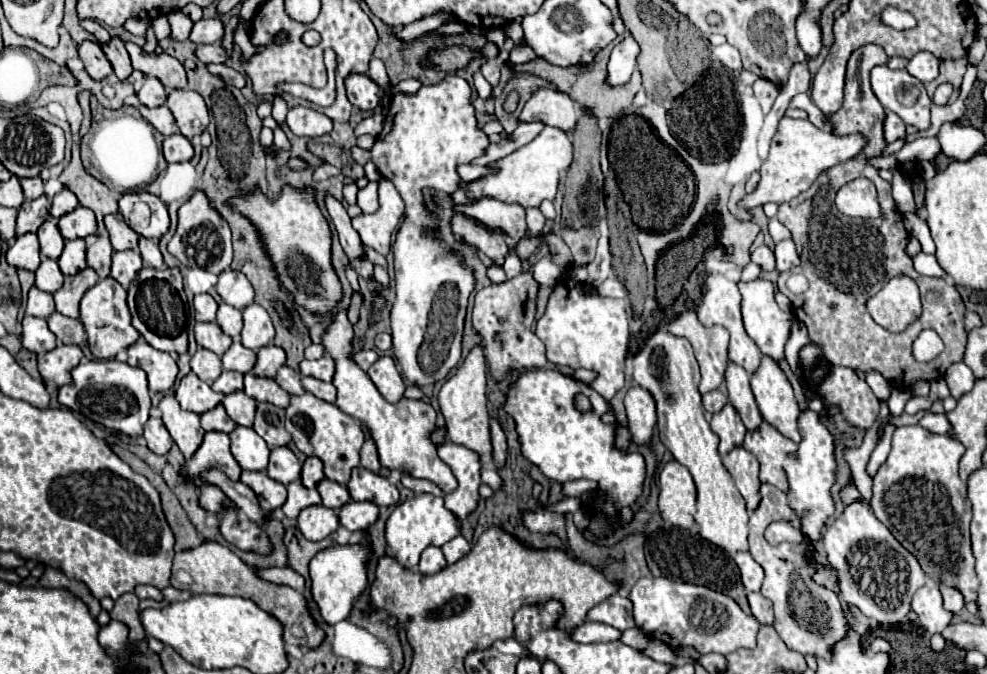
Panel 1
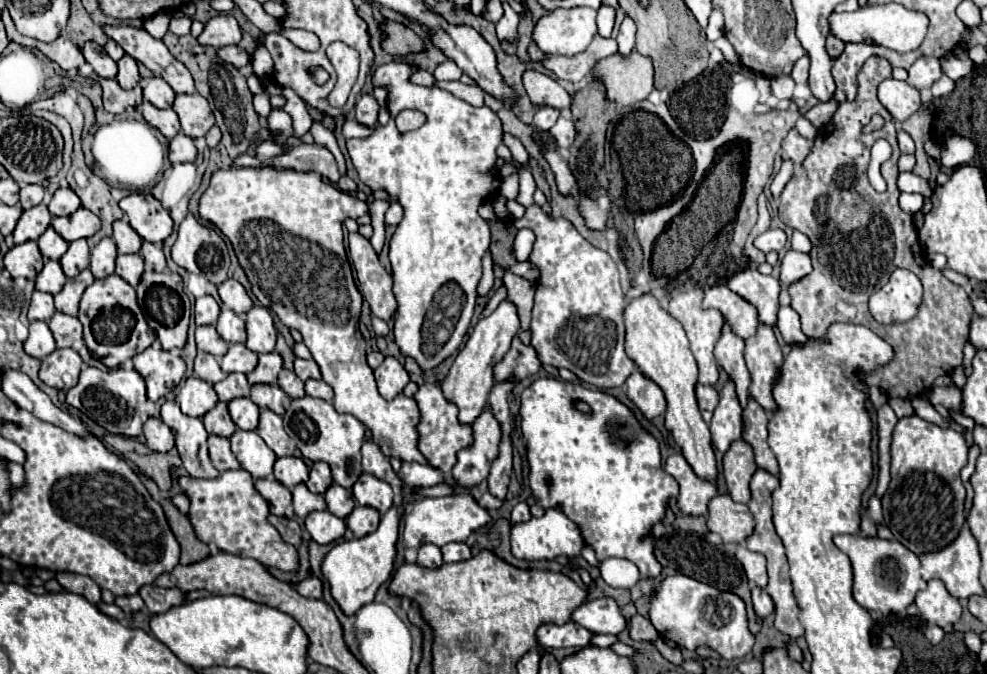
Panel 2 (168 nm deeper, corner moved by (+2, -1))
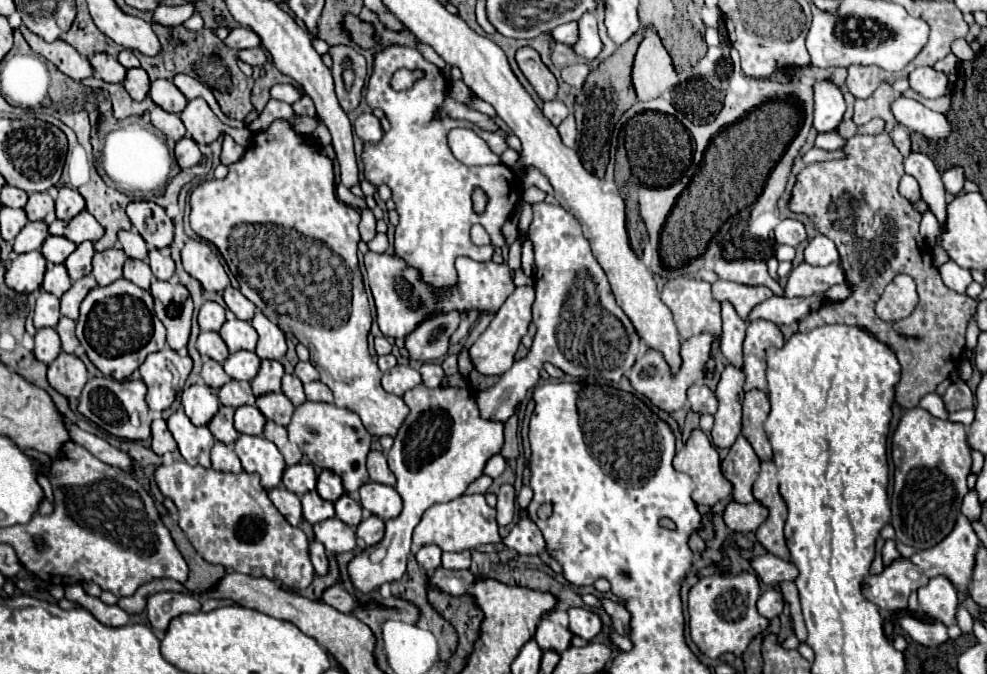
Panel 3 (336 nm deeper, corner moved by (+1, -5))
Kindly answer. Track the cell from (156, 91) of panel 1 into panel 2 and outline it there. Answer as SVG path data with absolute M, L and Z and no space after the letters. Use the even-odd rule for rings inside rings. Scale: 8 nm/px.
M151 77L143 85L143 97L159 109L167 109L175 101L175 91L161 77Z

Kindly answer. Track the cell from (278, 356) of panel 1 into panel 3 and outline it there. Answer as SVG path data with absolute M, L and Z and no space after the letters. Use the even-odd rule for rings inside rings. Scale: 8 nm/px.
M264 359L258 375L252 379L252 391L256 397L266 393L280 393L280 379L284 375L284 367L280 361Z

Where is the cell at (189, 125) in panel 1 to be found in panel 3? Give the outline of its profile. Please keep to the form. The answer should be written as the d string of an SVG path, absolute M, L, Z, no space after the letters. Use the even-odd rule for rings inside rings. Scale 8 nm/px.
M204 99L188 101L186 109L180 113L180 119L182 119L186 131L190 133L190 137L198 145L208 145L208 143L216 141L224 129L220 119L214 115L214 111L208 107L208 103Z

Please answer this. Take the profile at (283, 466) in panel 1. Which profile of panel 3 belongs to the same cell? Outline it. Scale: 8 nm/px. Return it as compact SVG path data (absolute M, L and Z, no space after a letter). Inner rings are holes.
M296 463L296 465L290 465L284 469L284 477L282 477L282 483L288 491L296 493L298 497L308 493L308 491L314 491L316 489L316 473L314 473L314 467L310 463Z

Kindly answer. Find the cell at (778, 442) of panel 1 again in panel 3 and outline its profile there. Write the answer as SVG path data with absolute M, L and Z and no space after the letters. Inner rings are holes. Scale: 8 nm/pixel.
M752 389L746 393L744 397L744 427L742 427L742 435L748 439L748 443L752 445L752 449L756 451L760 461L770 461L772 459L772 447L770 441L764 433L764 421L770 413L770 403L768 403L768 395Z

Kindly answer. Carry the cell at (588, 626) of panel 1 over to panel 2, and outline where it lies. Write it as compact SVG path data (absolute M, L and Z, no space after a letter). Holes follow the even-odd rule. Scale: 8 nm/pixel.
M569 621L565 625L555 625L555 623L549 623L549 625L541 625L537 629L537 645L539 647L549 647L549 649L559 649L559 647L585 647L589 645L591 641L591 633Z

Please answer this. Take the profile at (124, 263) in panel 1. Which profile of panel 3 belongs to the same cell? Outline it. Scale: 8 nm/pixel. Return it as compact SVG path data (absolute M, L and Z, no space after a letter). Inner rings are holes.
M126 259L124 263L124 277L128 281L132 281L134 285L142 287L142 289L150 289L150 279L152 279L152 271L150 265L146 261L138 261L138 259Z

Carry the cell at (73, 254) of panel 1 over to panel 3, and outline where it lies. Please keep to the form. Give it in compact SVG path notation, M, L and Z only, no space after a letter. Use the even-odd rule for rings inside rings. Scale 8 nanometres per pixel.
M84 241L76 247L76 251L64 261L68 275L72 281L82 279L84 275L88 275L92 271L92 255L94 255L94 247L92 241Z

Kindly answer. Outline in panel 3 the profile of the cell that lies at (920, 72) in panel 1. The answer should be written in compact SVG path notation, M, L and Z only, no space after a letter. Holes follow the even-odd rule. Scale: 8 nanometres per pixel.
M918 67L910 73L910 89L924 97L942 97L948 87L948 75L934 67Z

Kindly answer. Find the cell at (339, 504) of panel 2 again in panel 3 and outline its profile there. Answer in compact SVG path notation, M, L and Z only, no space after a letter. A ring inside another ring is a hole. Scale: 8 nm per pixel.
M344 493L338 501L334 501L334 509L336 517L350 527L356 527L362 521L362 507L348 493Z

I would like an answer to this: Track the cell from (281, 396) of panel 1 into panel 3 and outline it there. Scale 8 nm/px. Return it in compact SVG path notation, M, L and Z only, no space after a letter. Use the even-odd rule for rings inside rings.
M266 393L256 399L256 407L262 411L262 415L278 425L288 425L294 405L284 393Z

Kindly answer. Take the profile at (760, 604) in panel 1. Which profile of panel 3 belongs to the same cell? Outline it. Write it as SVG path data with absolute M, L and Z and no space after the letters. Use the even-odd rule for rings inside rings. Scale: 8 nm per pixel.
M768 589L760 595L758 599L758 613L766 619L772 619L776 615L780 615L784 609L784 599L776 589Z

